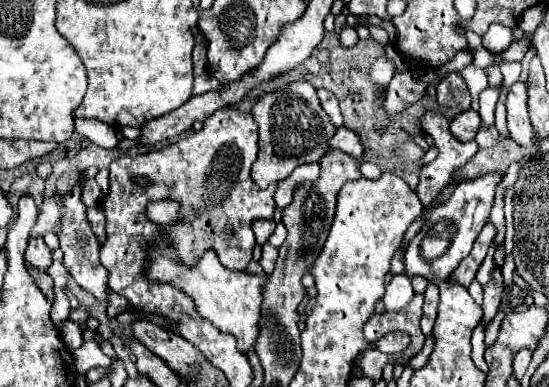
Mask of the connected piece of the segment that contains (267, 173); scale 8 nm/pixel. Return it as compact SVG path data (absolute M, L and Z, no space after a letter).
M296 81L282 91L260 97L252 115L260 127L260 153L258 161L252 165L252 181L258 189L266 189L268 185L286 179L298 165L316 163L324 155L324 149L328 149L328 141L336 131L320 107L316 89L306 81Z

